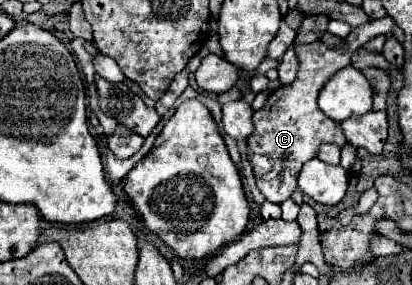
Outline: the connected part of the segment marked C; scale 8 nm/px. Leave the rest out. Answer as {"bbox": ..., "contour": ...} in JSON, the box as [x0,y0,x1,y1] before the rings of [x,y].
{"bbox":[248,18,396,204],"contour":[[[380,18],[366,22],[362,26],[352,28],[348,38],[342,40],[340,48],[328,48],[320,40],[312,44],[294,44],[296,56],[298,56],[298,74],[296,80],[288,86],[280,86],[274,90],[264,108],[254,112],[254,132],[248,138],[248,160],[254,168],[256,176],[256,186],[264,194],[266,200],[274,204],[282,204],[292,196],[296,190],[296,178],[304,162],[316,156],[318,146],[324,142],[332,142],[338,146],[346,144],[346,136],[340,128],[340,122],[328,118],[320,108],[318,108],[318,92],[322,86],[328,82],[332,74],[336,74],[340,68],[350,64],[350,56],[368,40],[380,34],[388,34],[396,24],[390,18]]]}

